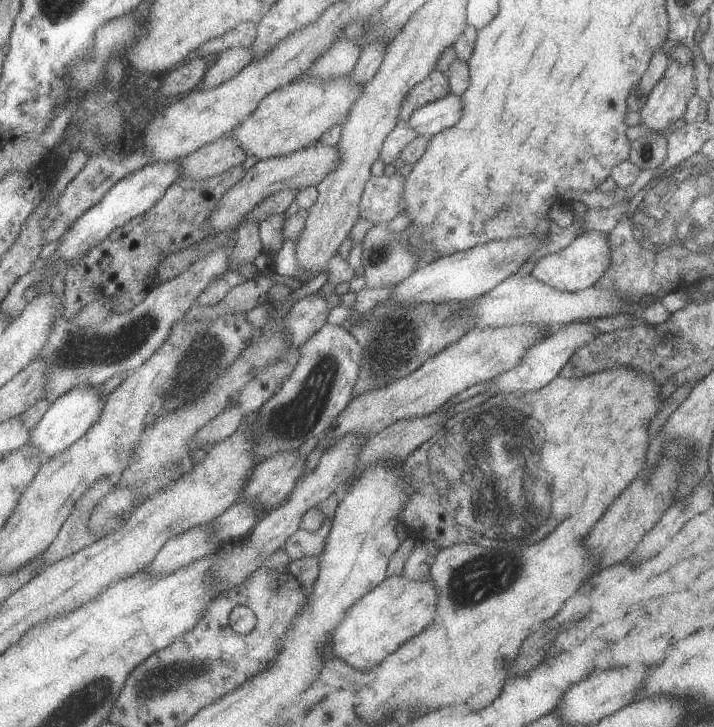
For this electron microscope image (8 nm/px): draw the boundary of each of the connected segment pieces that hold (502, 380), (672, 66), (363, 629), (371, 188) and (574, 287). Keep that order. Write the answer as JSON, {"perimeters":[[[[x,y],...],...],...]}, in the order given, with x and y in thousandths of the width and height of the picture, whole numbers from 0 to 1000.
{"perimeters":[[[[805,442],[800,446],[780,448],[777,454],[758,473],[746,476],[738,481],[735,492],[724,506],[713,512],[706,512],[688,521],[683,531],[685,539],[710,541],[710,539],[746,539],[772,528],[777,520],[786,517],[789,506],[811,484],[811,476],[825,473],[831,465],[836,465],[839,455],[824,444]]],[[[937,78],[934,83],[934,94],[923,106],[917,118],[905,131],[905,140],[895,155],[895,173],[901,173],[909,182],[923,183],[936,173],[941,172],[947,165],[957,161],[961,151],[961,143],[965,133],[973,128],[973,102],[971,102],[971,88],[945,88],[945,83]]],[[[566,790],[542,795],[528,809],[524,809],[513,817],[486,842],[483,853],[472,861],[469,875],[465,879],[469,883],[469,894],[475,897],[475,902],[480,902],[480,908],[486,913],[492,913],[500,922],[517,922],[525,913],[531,913],[536,905],[542,905],[545,900],[550,900],[553,894],[559,894],[570,880],[576,880],[578,875],[584,875],[587,869],[592,869],[592,864],[598,864],[598,858],[604,858],[604,853],[609,850],[609,836],[615,834],[615,809],[609,803],[605,792],[598,798],[573,798]]],[[[550,239],[548,242],[521,242],[513,256],[507,272],[506,303],[534,309],[550,303],[559,294],[567,293],[564,267],[567,267],[569,242]]],[[[828,316],[812,322],[789,344],[755,355],[744,376],[749,378],[749,382],[761,385],[763,391],[769,391],[786,402],[819,400],[847,377],[849,367],[854,366],[854,349],[854,331],[850,330],[850,322]]]]}

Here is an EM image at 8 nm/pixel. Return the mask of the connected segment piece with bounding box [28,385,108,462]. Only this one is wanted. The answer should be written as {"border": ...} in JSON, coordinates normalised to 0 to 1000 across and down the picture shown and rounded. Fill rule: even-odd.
{"border":[[[141,530],[111,531],[111,534],[102,534],[99,539],[84,545],[76,554],[70,556],[67,565],[43,591],[43,605],[39,608],[43,613],[57,619],[62,635],[80,627],[80,624],[85,624],[85,622],[91,622],[139,580],[151,546],[150,542],[140,542],[140,534]]]}

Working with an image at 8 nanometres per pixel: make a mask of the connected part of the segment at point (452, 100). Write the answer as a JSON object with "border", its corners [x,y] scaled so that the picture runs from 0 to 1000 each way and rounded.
{"border":[[[632,128],[587,149],[570,168],[562,166],[562,172],[580,177],[590,187],[609,187],[620,179],[640,173],[646,162],[648,162],[648,138],[646,131]]]}

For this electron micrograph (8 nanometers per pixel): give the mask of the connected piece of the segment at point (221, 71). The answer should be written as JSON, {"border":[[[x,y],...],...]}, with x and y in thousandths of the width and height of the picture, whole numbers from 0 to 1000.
{"border":[[[332,65],[315,69],[294,88],[282,121],[296,124],[329,107],[345,91],[357,83],[357,72],[352,66]]]}

